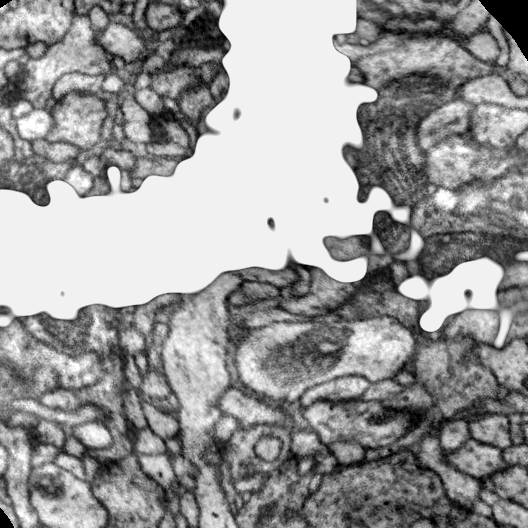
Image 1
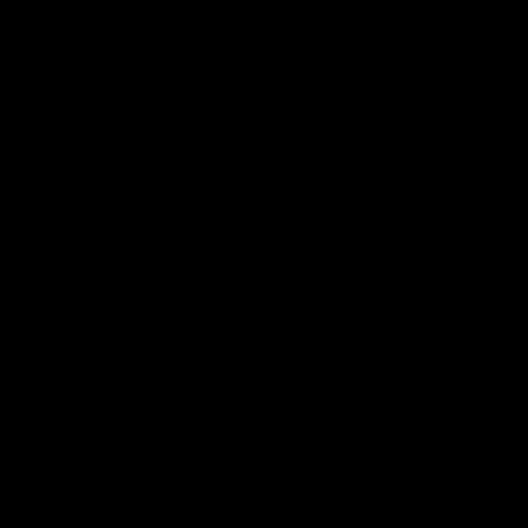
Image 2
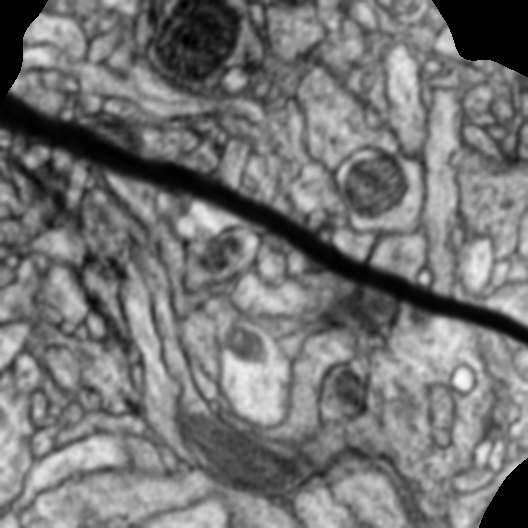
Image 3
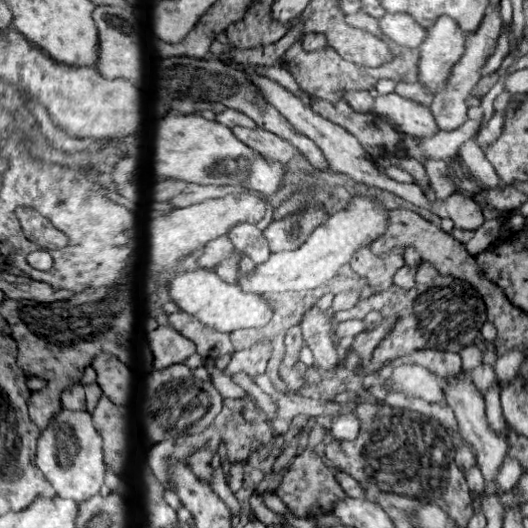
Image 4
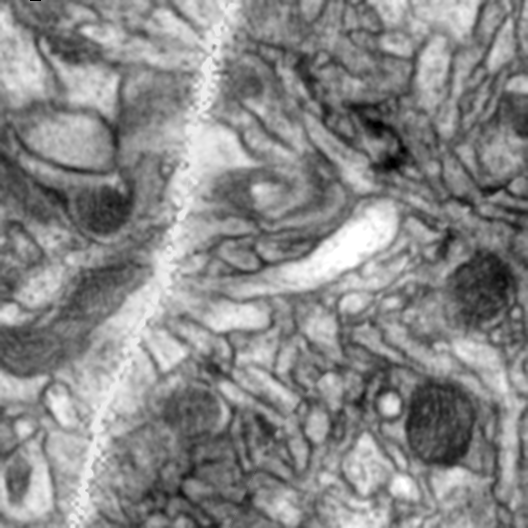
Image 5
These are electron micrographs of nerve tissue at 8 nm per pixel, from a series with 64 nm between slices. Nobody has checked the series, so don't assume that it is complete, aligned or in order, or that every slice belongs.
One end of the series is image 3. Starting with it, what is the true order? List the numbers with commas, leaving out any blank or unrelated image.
3, 4, 5, 1

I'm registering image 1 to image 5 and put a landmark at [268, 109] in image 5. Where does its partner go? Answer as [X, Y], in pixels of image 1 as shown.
[351, 412]

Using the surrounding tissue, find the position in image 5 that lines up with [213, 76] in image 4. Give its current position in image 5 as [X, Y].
[240, 70]

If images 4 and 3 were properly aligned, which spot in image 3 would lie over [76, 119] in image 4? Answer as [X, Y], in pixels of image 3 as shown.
[378, 483]

